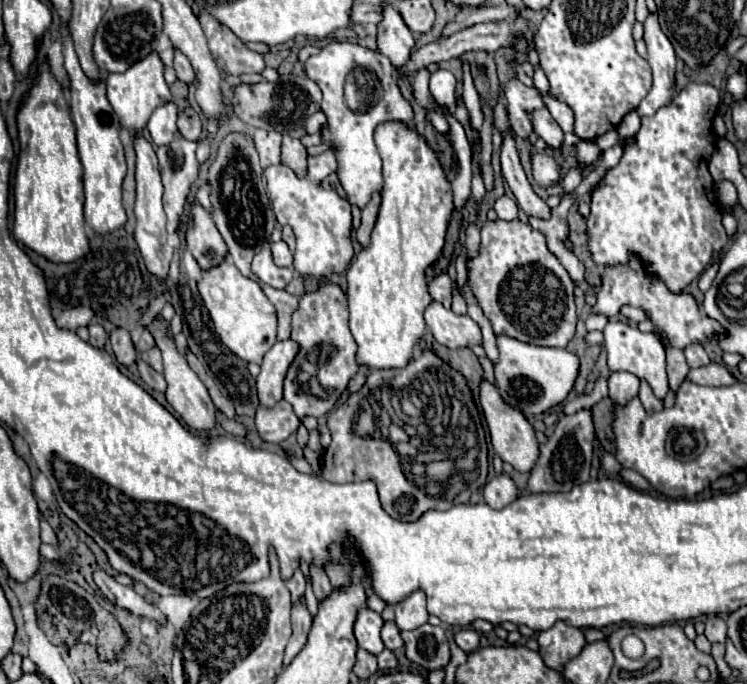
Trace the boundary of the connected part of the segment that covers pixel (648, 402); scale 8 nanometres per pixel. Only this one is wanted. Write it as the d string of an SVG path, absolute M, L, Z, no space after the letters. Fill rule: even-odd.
M640 382L640 392L638 392L638 398L642 402L642 406L646 408L646 412L660 412L662 410L662 400L658 400L650 386L646 382Z

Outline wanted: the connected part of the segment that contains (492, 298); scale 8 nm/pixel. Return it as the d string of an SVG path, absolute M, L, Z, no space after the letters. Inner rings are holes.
M488 220L482 226L480 250L468 260L468 282L496 334L536 346L564 348L576 332L574 284L548 250L546 236L520 220Z

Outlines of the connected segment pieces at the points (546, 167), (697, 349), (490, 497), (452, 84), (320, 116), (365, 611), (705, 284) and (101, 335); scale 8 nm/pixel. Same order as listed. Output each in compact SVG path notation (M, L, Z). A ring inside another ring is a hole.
M534 154L532 156L532 170L534 170L536 182L542 184L542 186L550 186L552 182L556 182L560 178L558 164L556 164L556 160L552 156Z
M700 344L688 346L688 348L684 350L684 354L686 354L686 362L688 362L690 368L700 368L700 366L706 366L706 364L710 362L708 354L704 352L704 348L702 348Z
M506 474L494 476L486 486L484 486L484 502L490 504L490 508L498 510L510 504L514 498L518 498L518 488Z
M436 70L430 76L430 92L436 102L450 112L456 110L456 78L448 70Z
M322 110L314 112L314 114L308 116L308 120L306 120L306 132L308 132L308 134L320 132L320 126L322 126L324 122L326 122L326 114L324 114Z
M362 608L358 612L356 618L356 626L354 626L354 636L358 640L358 646L372 652L372 654L380 654L384 650L382 638L380 638L380 630L382 630L382 616L370 608Z
M712 262L712 264L702 272L702 276L700 276L700 280L698 280L698 286L700 286L702 292L706 292L706 290L710 288L716 272L718 272L718 262Z
M90 324L88 326L88 332L90 332L90 344L92 346L98 346L98 348L104 348L104 342L106 342L106 332L100 324Z

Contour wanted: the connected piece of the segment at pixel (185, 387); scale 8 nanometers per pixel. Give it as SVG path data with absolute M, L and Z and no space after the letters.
M156 320L154 322L156 326L156 332L154 332L154 338L156 338L156 344L158 348L162 350L162 358L164 358L164 378L168 382L168 390L166 390L166 400L170 402L170 406L180 414L180 418L196 432L208 432L216 426L216 406L214 402L210 400L210 394L206 392L206 386L200 382L200 378L192 372L192 368L188 366L186 358L178 354L176 346L172 340L166 338L164 334L164 326Z

